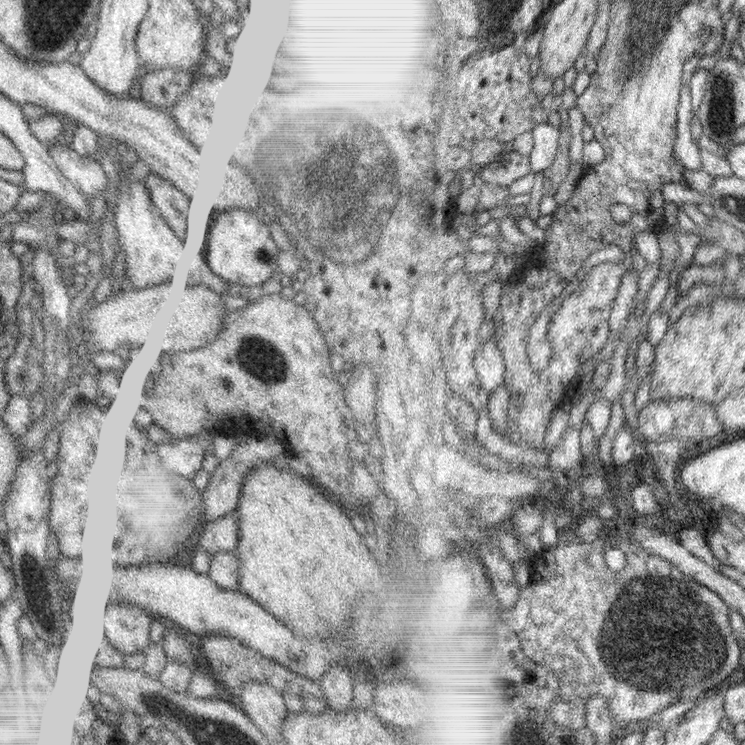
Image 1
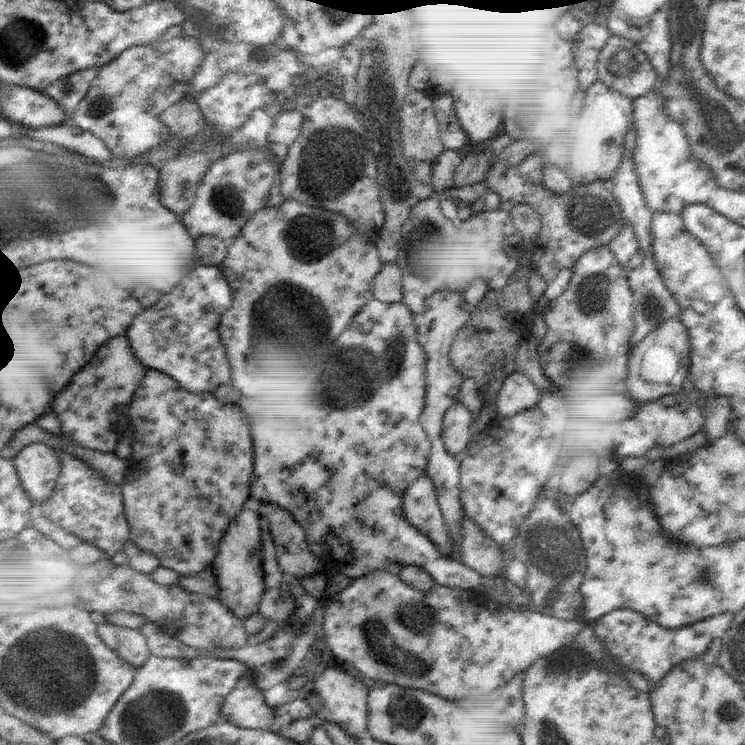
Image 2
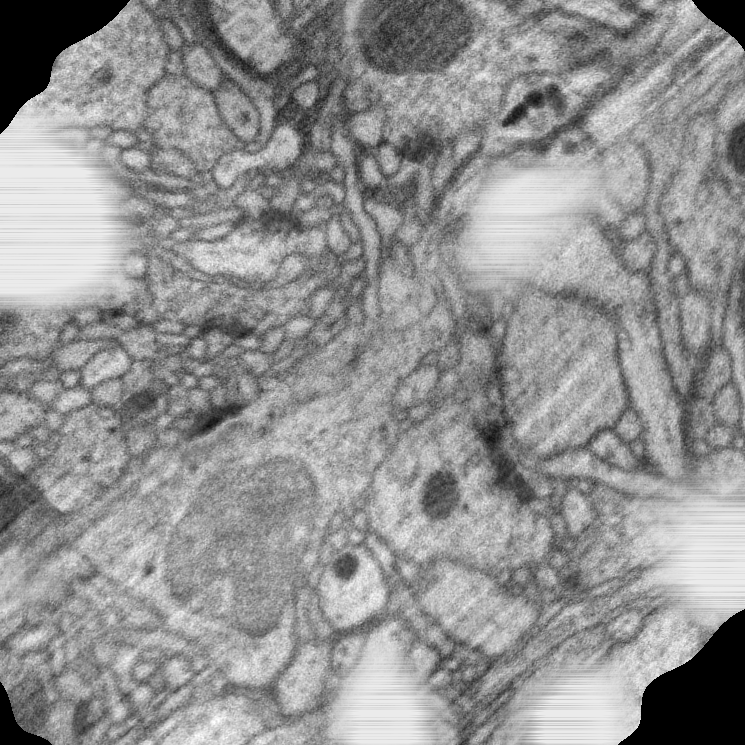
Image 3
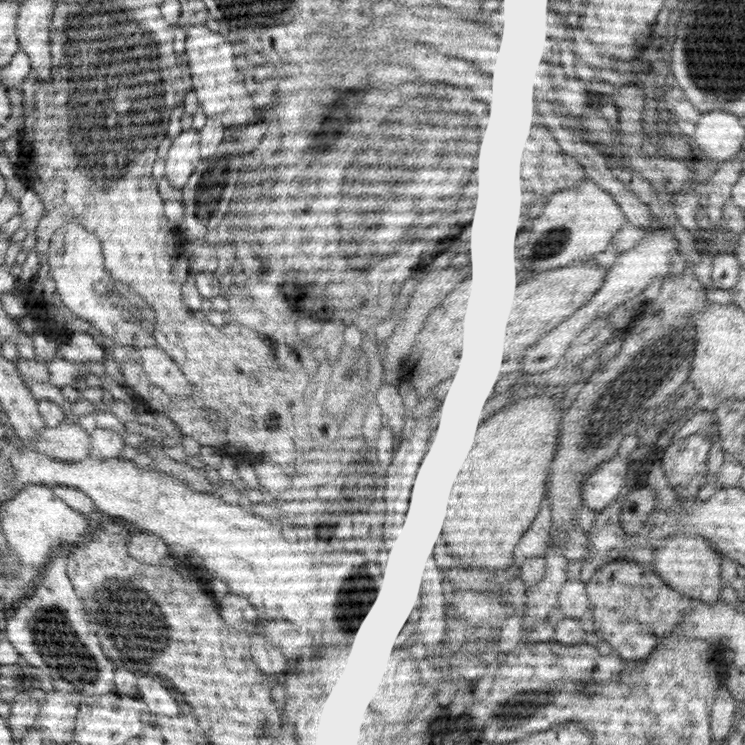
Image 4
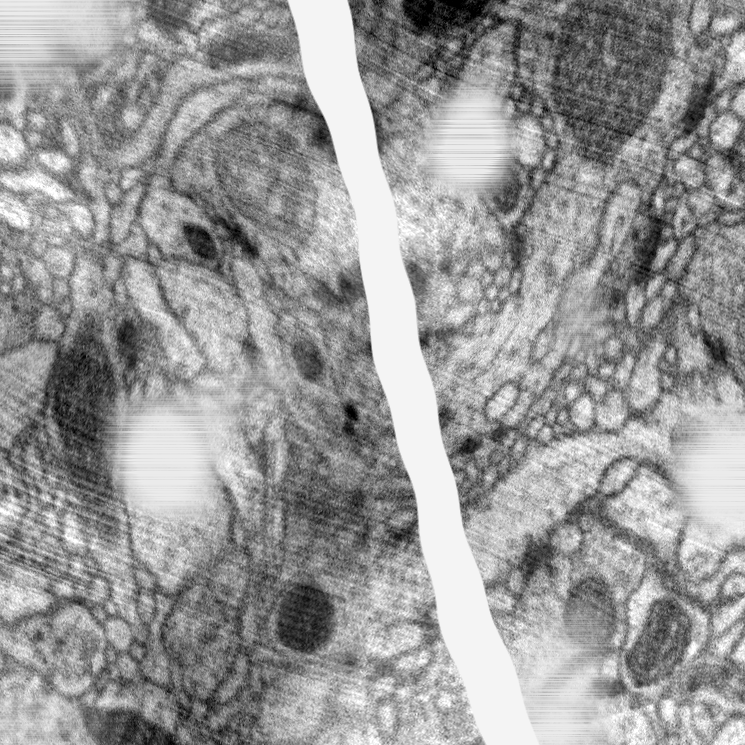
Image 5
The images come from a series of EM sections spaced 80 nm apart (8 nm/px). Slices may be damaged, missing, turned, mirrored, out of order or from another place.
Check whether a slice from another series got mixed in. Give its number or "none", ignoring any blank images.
2

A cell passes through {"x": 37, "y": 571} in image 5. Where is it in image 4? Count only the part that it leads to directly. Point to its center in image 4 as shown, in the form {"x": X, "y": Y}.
{"x": 690, "y": 564}

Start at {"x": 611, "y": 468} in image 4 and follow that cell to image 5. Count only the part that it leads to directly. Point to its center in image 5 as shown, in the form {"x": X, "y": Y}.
{"x": 73, "y": 536}

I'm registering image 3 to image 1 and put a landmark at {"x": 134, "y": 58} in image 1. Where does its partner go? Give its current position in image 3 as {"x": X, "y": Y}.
{"x": 248, "y": 742}

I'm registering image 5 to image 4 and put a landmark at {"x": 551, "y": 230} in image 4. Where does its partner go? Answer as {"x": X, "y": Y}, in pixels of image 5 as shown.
{"x": 198, "y": 227}

